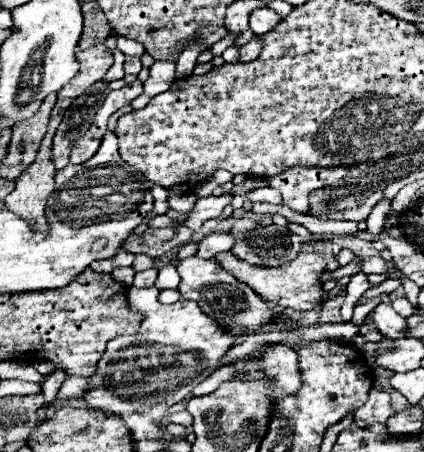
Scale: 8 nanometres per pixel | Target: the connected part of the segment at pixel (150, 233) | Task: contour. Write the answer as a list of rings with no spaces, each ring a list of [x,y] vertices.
[[[185,224],[173,228],[147,228],[141,236],[131,236],[123,246],[133,254],[143,252],[157,258],[177,246],[183,246],[191,236],[193,232]]]

